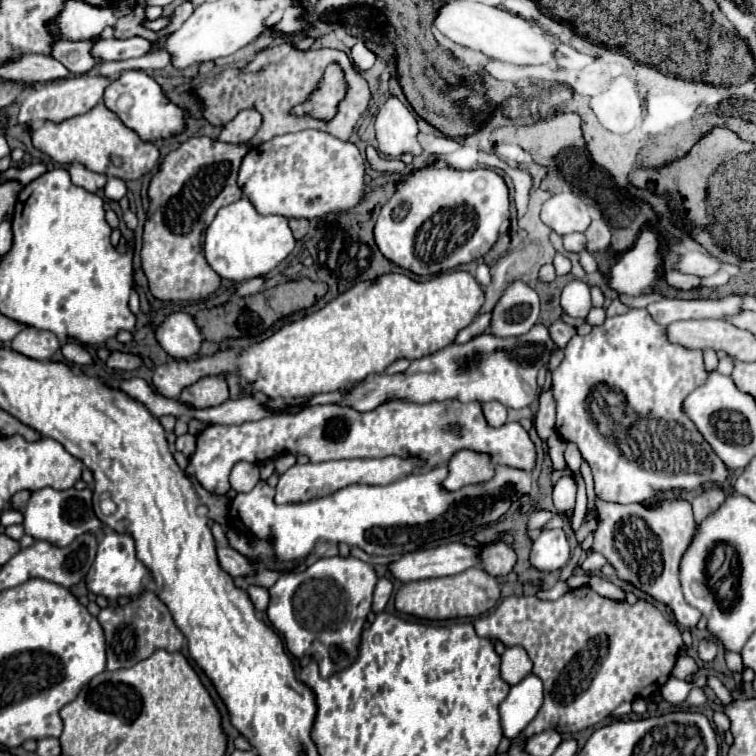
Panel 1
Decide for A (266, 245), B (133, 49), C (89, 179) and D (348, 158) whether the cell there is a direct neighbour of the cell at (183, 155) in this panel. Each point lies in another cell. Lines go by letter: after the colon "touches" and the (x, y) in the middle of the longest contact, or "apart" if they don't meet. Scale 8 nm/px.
A: touches (204, 234)
B: apart
C: apart
D: touches (238, 173)

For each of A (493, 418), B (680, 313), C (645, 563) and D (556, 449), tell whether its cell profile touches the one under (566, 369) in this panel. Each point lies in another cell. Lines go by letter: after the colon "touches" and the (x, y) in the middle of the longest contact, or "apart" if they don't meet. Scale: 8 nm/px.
A: apart
B: touches (654, 319)
C: touches (619, 503)
D: touches (561, 437)

